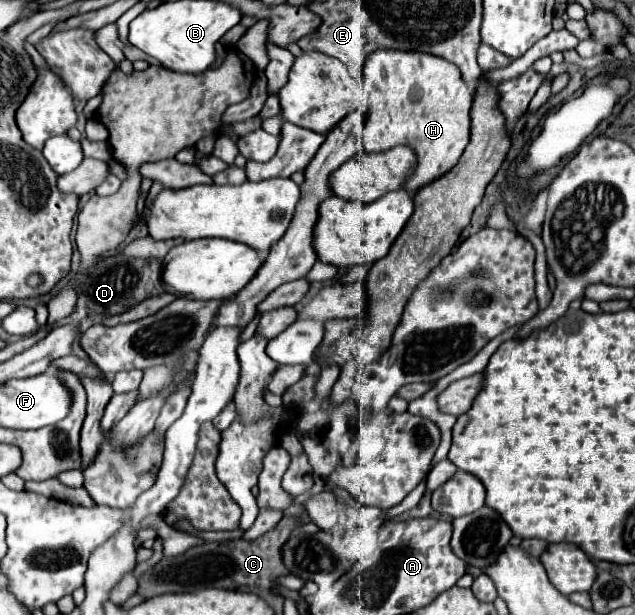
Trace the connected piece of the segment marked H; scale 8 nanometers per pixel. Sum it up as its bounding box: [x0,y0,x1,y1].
[337,49,472,193]

